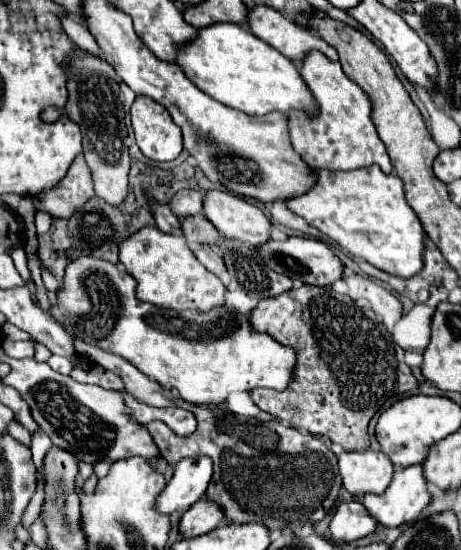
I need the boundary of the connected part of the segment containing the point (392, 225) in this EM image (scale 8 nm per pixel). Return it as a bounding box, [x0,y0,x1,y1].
[286,165,424,277]

